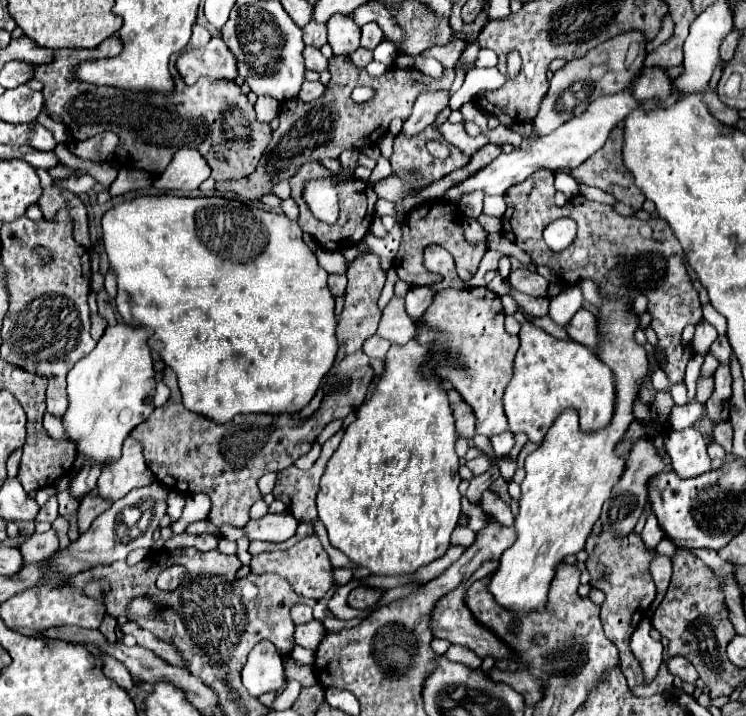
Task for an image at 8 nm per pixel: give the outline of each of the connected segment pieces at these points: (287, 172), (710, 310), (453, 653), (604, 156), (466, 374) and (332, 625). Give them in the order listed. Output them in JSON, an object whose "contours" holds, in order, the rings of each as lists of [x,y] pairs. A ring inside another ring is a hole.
{"contours":[[[[330,57],[330,81],[326,85],[326,91],[322,97],[314,99],[314,101],[300,101],[300,99],[292,99],[292,101],[284,101],[282,107],[280,107],[280,125],[278,129],[274,131],[272,135],[272,141],[270,145],[266,147],[256,171],[248,177],[242,177],[242,179],[236,179],[236,181],[220,181],[216,183],[216,189],[218,191],[232,191],[236,195],[240,195],[242,199],[260,199],[262,195],[270,193],[270,187],[276,185],[276,181],[282,181],[282,179],[288,179],[292,177],[292,173],[296,173],[296,169],[300,169],[300,165],[308,163],[308,161],[320,161],[324,157],[332,157],[332,159],[338,159],[342,151],[346,149],[354,149],[354,151],[360,151],[360,149],[366,149],[366,147],[372,147],[386,131],[388,131],[388,125],[394,117],[400,117],[400,119],[408,119],[410,113],[412,113],[412,105],[414,101],[418,99],[420,93],[428,91],[428,89],[450,89],[452,87],[452,81],[454,81],[454,69],[444,69],[442,77],[440,79],[434,79],[430,75],[424,75],[420,73],[418,69],[400,69],[400,67],[391,67],[381,77],[370,77],[366,69],[360,69],[356,67],[348,57]],[[358,85],[366,85],[366,87],[376,87],[375,96],[364,103],[364,105],[358,105],[352,101],[350,93],[354,87]]],[[[710,303],[702,305],[702,313],[704,313],[704,319],[716,327],[719,335],[726,335],[726,319]]],[[[450,645],[450,649],[446,651],[446,657],[456,663],[468,663],[470,667],[476,667],[474,663],[482,663],[482,659],[474,651],[470,651],[468,647],[460,647],[460,645]]],[[[618,125],[612,131],[612,137],[606,141],[604,149],[594,153],[584,165],[570,171],[570,175],[582,183],[600,187],[612,193],[618,201],[640,209],[644,203],[644,193],[634,185],[632,173],[626,169],[622,161],[622,143],[624,143],[624,127]]],[[[486,287],[442,289],[436,293],[432,305],[426,309],[422,319],[426,321],[428,327],[420,327],[416,339],[422,343],[434,343],[434,339],[436,339],[432,353],[430,353],[428,367],[434,367],[436,371],[440,371],[440,375],[446,377],[454,385],[454,389],[464,397],[464,401],[468,401],[468,405],[472,405],[474,413],[476,413],[476,431],[478,433],[490,437],[490,435],[506,431],[508,421],[506,421],[504,409],[502,409],[502,395],[504,395],[504,387],[512,379],[512,363],[514,363],[514,355],[518,351],[518,337],[508,335],[504,329],[504,309],[502,309],[500,297]]],[[[326,619],[326,621],[324,621],[324,625],[326,625],[326,629],[330,629],[330,631],[332,631],[332,629],[334,629],[334,631],[336,631],[336,629],[340,631],[340,629],[344,629],[344,627],[346,627],[346,629],[350,629],[350,627],[356,627],[356,625],[360,623],[360,621],[362,621],[362,619],[352,619],[352,621],[338,621],[338,619]]]]}

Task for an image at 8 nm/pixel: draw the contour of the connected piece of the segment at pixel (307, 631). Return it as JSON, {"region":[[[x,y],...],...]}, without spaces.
{"region":[[[306,623],[306,625],[298,625],[294,631],[294,641],[296,645],[302,645],[304,649],[312,649],[316,651],[316,647],[320,645],[322,637],[324,637],[324,625],[322,623]]]}

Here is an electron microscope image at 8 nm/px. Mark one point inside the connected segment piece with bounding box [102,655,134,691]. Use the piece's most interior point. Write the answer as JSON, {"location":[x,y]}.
{"location":[113,668]}

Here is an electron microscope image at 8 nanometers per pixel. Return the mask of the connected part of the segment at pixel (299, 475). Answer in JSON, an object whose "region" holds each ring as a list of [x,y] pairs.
{"region":[[[338,431],[330,441],[322,445],[322,453],[318,461],[308,471],[300,471],[294,465],[278,473],[278,481],[274,487],[274,497],[286,503],[290,513],[298,521],[312,521],[316,519],[316,495],[320,489],[320,477],[324,475],[326,463],[336,451],[338,443],[342,439],[342,431]]]}

